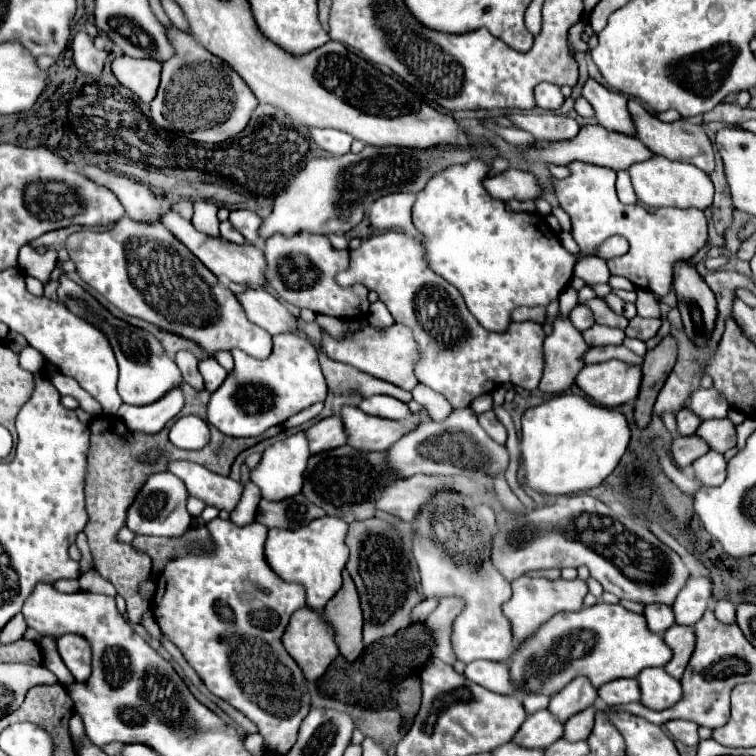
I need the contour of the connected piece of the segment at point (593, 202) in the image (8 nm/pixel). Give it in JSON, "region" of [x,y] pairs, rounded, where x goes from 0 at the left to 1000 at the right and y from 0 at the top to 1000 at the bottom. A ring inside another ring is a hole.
{"region":[[[754,214],[751,235],[730,235],[733,257],[757,291],[757,312],[772,336],[783,336],[791,323],[807,312],[825,312],[833,331],[825,339],[804,344],[804,354],[815,365],[831,368],[841,381],[857,384],[868,392],[884,389],[889,378],[889,357],[897,347],[915,341],[937,320],[937,291],[923,275],[870,275],[860,283],[854,275],[839,270],[828,272],[815,259],[815,228],[799,220],[775,214]]]}

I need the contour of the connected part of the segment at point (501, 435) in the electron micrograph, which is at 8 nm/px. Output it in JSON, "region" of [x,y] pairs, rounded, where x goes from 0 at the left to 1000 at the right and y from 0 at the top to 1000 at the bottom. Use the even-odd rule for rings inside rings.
{"region":[[[651,542],[640,545],[640,569],[643,569],[643,574],[648,574],[651,582],[656,582],[656,585],[661,585],[661,587],[669,585],[669,566],[667,566],[667,561],[656,553],[656,548],[653,548]]]}

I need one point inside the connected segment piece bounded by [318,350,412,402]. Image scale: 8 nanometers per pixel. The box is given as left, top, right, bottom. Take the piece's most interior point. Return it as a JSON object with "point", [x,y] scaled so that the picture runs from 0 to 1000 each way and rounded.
{"point":[455,503]}

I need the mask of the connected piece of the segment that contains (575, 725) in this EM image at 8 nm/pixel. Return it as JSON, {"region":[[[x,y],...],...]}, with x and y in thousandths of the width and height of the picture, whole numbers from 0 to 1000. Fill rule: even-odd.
{"region":[[[780,934],[780,937],[765,942],[762,947],[757,947],[749,955],[746,976],[751,976],[751,979],[775,979],[783,968],[783,960],[786,960],[786,944],[788,944],[788,937]]]}

